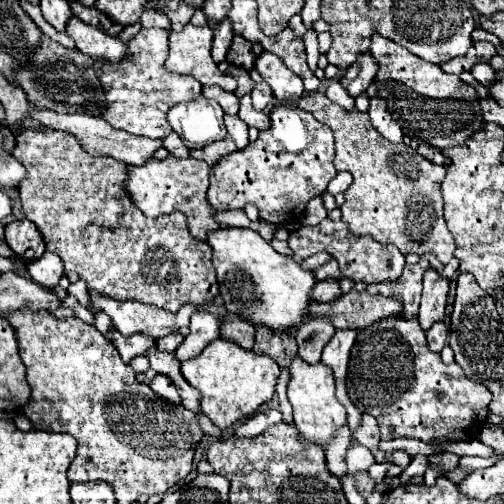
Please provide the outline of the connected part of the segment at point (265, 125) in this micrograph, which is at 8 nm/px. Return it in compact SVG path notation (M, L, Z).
M248 94L240 98L240 112L238 112L238 116L240 116L242 122L246 122L252 128L258 128L258 130L268 130L270 128L270 118L264 112L256 112L252 108L252 102L250 102Z

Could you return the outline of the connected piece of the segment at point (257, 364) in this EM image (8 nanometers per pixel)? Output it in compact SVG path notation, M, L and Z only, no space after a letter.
M216 338L214 342L210 342L198 358L182 362L182 376L202 396L200 410L220 430L230 428L236 420L254 414L264 402L268 402L274 396L278 374L280 366L272 358L254 354L252 350L244 350L224 338Z

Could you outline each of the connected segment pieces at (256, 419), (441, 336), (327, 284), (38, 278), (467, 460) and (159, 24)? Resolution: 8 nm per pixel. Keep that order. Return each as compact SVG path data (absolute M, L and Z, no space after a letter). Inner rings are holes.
M266 410L266 412L256 412L252 418L244 420L234 428L234 438L254 438L262 434L268 426L282 422L282 412L280 410Z
M436 322L428 332L426 332L426 338L428 338L428 348L432 352L440 352L446 342L448 342L448 330L444 326L444 322Z
M322 280L312 290L312 300L316 300L316 302L332 302L332 300L340 298L340 294L342 294L340 284L336 280Z
M44 252L38 260L28 264L28 274L36 284L44 288L54 288L64 276L62 260L54 252Z
M493 454L489 458L463 456L462 461L457 466L460 469L478 469L492 466L498 461L497 455Z
M154 10L144 12L140 16L140 24L142 24L142 28L164 28L164 30L170 30L170 20L164 14L154 12Z

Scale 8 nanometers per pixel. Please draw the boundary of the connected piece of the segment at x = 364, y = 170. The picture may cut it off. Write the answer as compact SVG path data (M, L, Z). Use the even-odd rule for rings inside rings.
M306 92L298 100L298 106L332 128L336 140L336 170L348 170L354 176L354 182L344 192L346 200L340 206L342 222L352 228L352 234L372 236L380 244L396 246L402 254L434 254L442 264L448 264L454 256L454 238L442 218L444 202L440 184L446 168L422 158L404 142L390 144L372 128L368 114L356 108L346 112L330 102L324 92Z

